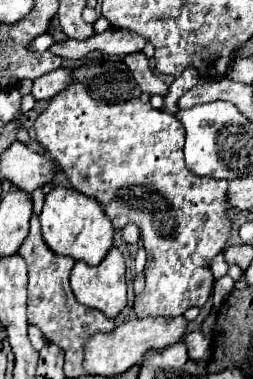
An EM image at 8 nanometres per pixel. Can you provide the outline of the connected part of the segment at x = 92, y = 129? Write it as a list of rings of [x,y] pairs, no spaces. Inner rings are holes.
[[[72,82],[66,90],[56,94],[48,108],[36,118],[34,132],[74,190],[96,198],[104,206],[114,230],[122,230],[128,224],[140,228],[148,262],[144,270],[146,288],[134,302],[136,316],[180,316],[190,306],[206,304],[214,286],[210,260],[224,250],[232,230],[228,218],[228,182],[200,178],[186,168],[182,156],[182,122],[170,112],[142,104],[138,98],[122,104],[98,102],[82,82]]]

